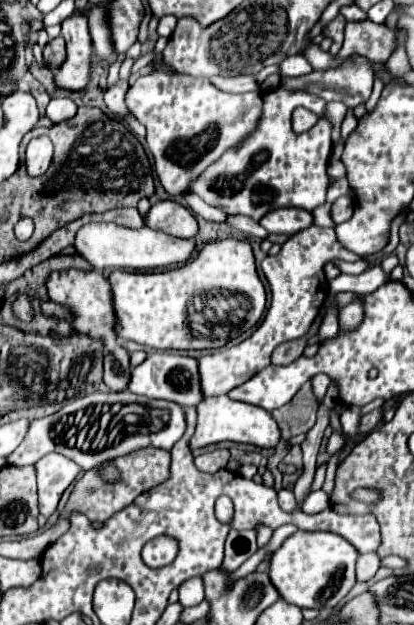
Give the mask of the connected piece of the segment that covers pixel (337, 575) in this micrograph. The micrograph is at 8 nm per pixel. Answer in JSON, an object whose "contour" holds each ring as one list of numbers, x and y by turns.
{"contour":[[297,531,273,553,269,577,283,601,301,609,331,609,355,585,357,549,341,535,325,531]]}

